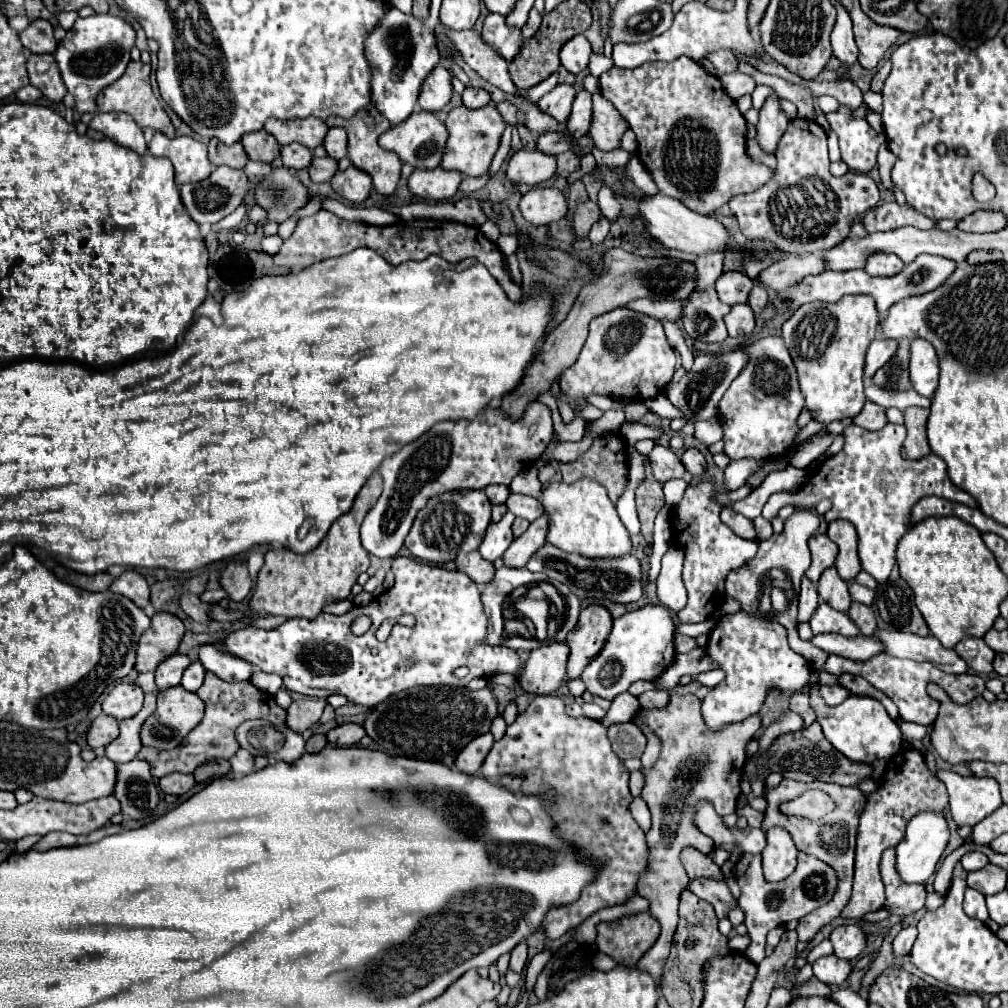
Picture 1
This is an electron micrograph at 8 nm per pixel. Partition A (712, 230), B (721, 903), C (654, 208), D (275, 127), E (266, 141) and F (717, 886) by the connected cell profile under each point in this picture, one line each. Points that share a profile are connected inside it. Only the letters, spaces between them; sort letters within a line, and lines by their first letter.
A C
B F
D
E

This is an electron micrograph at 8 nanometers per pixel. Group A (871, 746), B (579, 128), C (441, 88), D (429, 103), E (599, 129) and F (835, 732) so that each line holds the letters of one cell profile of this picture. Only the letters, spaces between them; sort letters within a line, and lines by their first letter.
A F
B
C D
E

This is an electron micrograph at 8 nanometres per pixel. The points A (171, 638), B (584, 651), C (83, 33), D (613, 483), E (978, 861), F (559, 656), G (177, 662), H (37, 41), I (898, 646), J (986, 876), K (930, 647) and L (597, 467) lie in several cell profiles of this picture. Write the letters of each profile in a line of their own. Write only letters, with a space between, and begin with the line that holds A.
A
B
C
D L
E
F
G
H
I K
J

